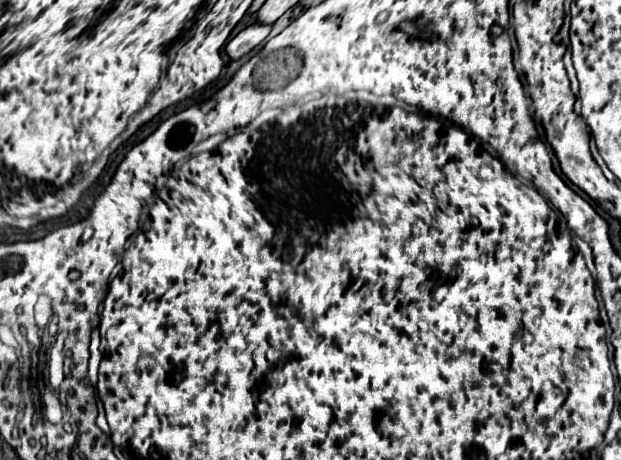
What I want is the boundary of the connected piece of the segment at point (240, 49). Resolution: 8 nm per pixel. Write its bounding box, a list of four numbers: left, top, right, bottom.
[226,23,272,61]

